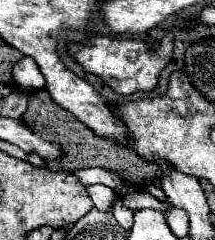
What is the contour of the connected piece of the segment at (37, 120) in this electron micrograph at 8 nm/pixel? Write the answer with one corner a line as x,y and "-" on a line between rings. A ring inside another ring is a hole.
37,90
29,96
29,106
25,110
25,114
21,116
21,120
33,130
37,132
41,138
55,142
63,148
65,156
57,162
47,162
49,170
79,170
79,168
105,168
115,172
121,180
133,184
133,186
145,186
149,184
159,172
161,168
157,164
149,164
147,160
141,160
133,150
129,148
121,148
119,144
113,144
111,140
101,140
99,136
93,136
93,132
89,132
89,128
85,128
85,124
81,124
71,112
65,112
65,108
61,108
59,104
53,104
53,100
49,100
49,94
43,90

